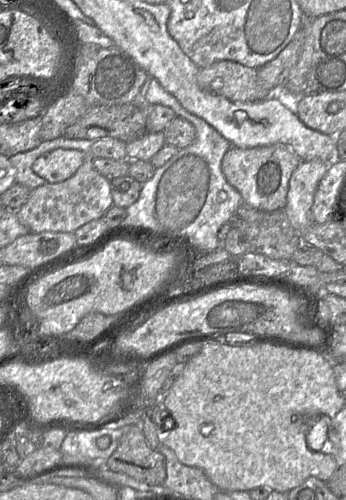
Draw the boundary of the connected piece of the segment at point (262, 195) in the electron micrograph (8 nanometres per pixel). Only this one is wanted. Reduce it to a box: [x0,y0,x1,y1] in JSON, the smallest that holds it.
[221,144,301,211]

